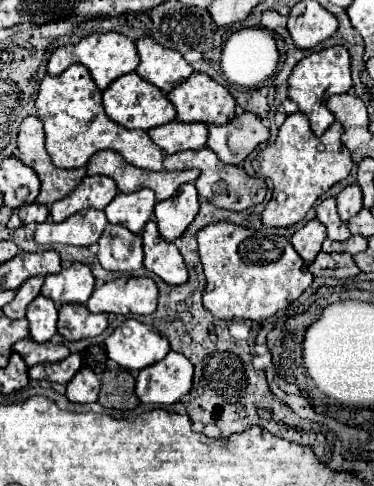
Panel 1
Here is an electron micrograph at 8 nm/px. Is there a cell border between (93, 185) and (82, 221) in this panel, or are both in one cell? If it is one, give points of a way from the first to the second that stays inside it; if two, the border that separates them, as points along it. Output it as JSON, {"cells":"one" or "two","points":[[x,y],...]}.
{"cells":"two","points":[[50,220],[60,223],[67,220],[72,214],[84,211],[85,209],[103,210]]}

